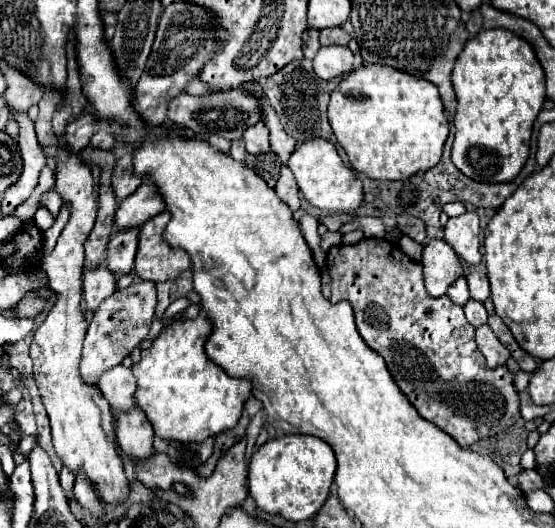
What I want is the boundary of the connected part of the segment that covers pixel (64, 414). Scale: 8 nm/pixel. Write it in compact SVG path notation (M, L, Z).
M69 46L69 62L67 64L67 88L69 94L63 100L63 106L55 112L53 130L59 136L59 154L57 154L57 192L63 202L71 204L71 218L63 228L55 250L43 258L43 268L47 272L49 286L57 292L57 302L49 310L45 322L37 328L31 344L31 358L33 358L33 376L41 394L41 400L47 408L51 430L53 430L53 448L63 466L67 466L75 476L85 474L91 480L95 494L107 504L123 504L129 494L131 486L125 476L123 460L117 452L117 436L113 414L109 410L107 400L101 396L99 388L87 386L79 376L79 358L83 350L85 338L85 318L79 308L81 300L81 270L83 270L83 244L95 224L97 214L97 188L99 188L99 168L81 164L77 154L65 154L63 148L63 134L69 118L79 114L85 106L85 96L81 94L81 82L77 74L75 62L75 48Z

